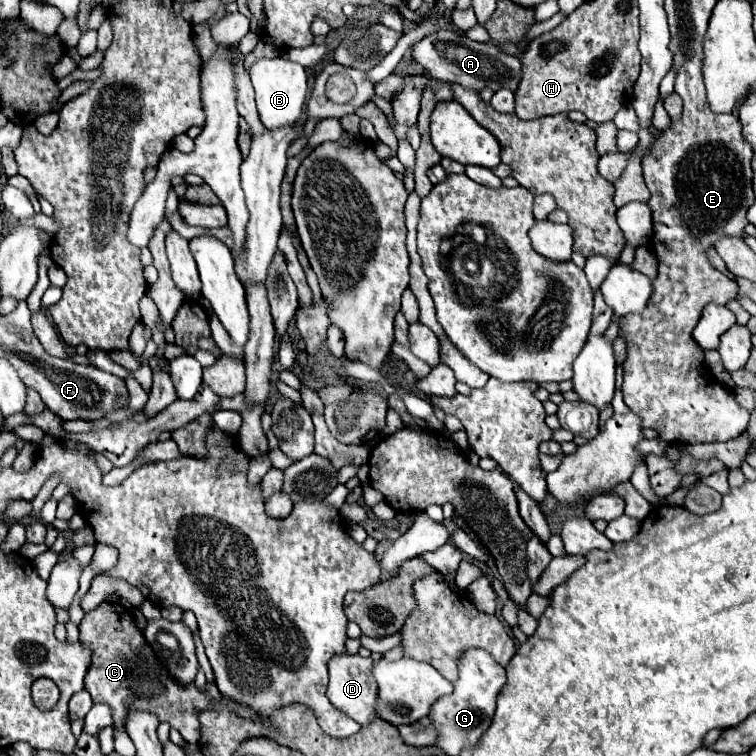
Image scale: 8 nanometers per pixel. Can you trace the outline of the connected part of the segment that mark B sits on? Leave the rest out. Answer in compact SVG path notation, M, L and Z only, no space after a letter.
M272 57L272 59L256 59L250 67L250 79L256 91L256 105L262 123L268 129L278 127L292 127L300 119L306 103L308 93L308 77L302 65L292 63L284 57Z

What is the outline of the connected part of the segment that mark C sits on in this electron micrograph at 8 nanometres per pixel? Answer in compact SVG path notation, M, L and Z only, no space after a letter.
M100 603L94 611L84 615L78 629L82 645L92 651L84 689L92 695L94 703L108 703L114 709L114 725L124 725L130 709L144 709L156 713L160 721L178 729L188 743L196 743L200 739L198 713L202 713L202 709L214 709L222 699L216 685L206 685L206 691L202 693L196 685L182 687L174 683L170 673L166 673L166 667L160 665L146 643L144 635L134 627L132 615L118 603Z

